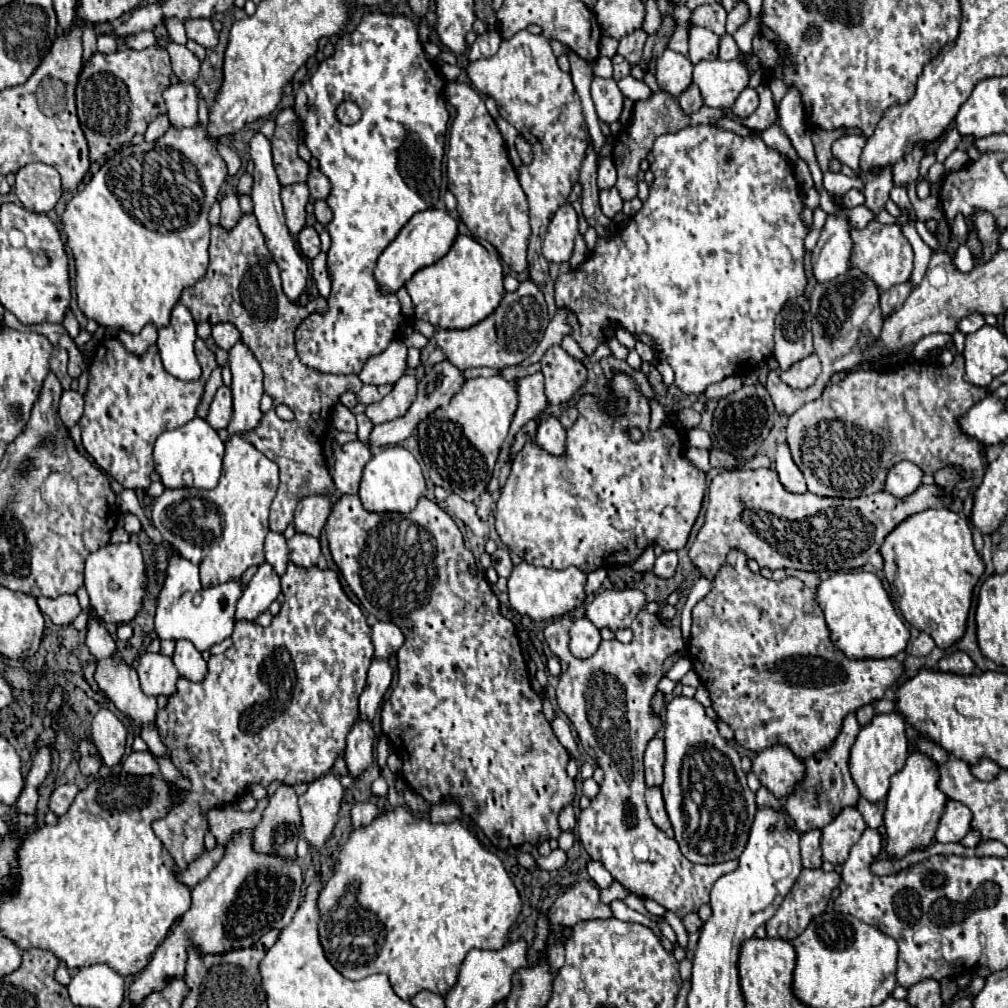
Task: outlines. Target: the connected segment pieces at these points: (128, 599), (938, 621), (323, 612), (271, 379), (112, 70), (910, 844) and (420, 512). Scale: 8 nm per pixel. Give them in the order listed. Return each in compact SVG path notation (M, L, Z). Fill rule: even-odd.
M129 540L123 544L107 544L87 556L85 588L91 598L91 608L105 624L127 624L143 608L147 594L147 566L139 542Z
M949 508L923 510L919 514L909 516L891 534L887 534L881 546L881 554L885 558L883 572L889 582L891 596L901 614L905 616L905 620L911 626L919 628L921 632L927 632L941 650L947 650L949 646L957 644L967 630L967 616L973 600L973 588L977 586L979 578L985 572L985 562L973 546L973 530L969 522Z
M289 562L281 584L285 602L273 622L263 628L255 622L239 620L231 636L233 646L225 654L209 658L205 680L191 682L179 678L177 696L171 696L167 708L157 712L157 730L169 748L169 756L193 784L191 792L177 796L179 804L163 820L153 822L153 832L181 870L205 850L203 836L209 826L203 810L215 808L217 804L231 804L251 784L269 786L273 780L311 784L319 780L343 756L347 732L353 720L359 718L359 696L365 690L367 670L373 658L371 628L365 614L345 594L335 570L319 570L317 566L301 568Z
M253 212L243 214L237 226L231 230L213 226L209 254L211 264L207 274L199 282L183 290L181 302L191 310L195 322L207 320L211 324L235 324L241 332L241 340L255 352L255 358L263 368L265 392L273 398L273 408L267 414L263 414L257 428L245 434L245 440L279 466L281 482L277 488L277 496L271 504L269 522L271 530L283 532L287 524L293 522L293 512L299 498L307 494L325 494L335 490L329 470L323 466L321 438L325 438L327 434L331 408L337 404L339 396L343 392L357 394L363 384L357 374L341 376L317 372L305 366L297 356L295 330L299 328L301 320L305 320L305 316L313 312L325 314L327 300L319 296L314 299L314 303L306 307L287 300L287 296L281 290L279 268L269 248L265 248L265 236L261 236ZM279 404L287 404L293 410L295 420L285 422L277 418L275 406ZM305 478L309 478L309 484L305 484Z
M157 46L93 54L93 58L83 66L77 84L77 114L89 142L91 162L123 144L129 144L137 132L145 132L155 116L167 112L161 92L169 86L169 74L169 54Z
M911 754L903 770L891 778L887 806L883 814L885 850L893 860L901 860L911 850L923 850L933 842L947 796L937 788L937 766L923 754Z
M341 496L331 508L329 520L325 524L325 534L327 534L329 550L331 550L335 564L341 568L343 578L347 580L347 584L351 586L355 596L361 600L365 610L369 614L373 614L377 620L387 620L387 622L401 626L401 630L405 632L405 644L397 652L397 686L391 690L389 702L383 704L381 728L383 728L385 736L391 740L389 744L391 744L393 752L403 760L401 772L403 772L405 782L411 786L411 790L421 794L429 804L441 804L451 798L461 808L463 816L473 820L483 830L483 834L491 840L493 846L509 848L509 846L541 844L541 842L557 840L561 834L557 816L561 814L561 808L569 806L575 798L575 780L569 778L567 770L565 770L567 762L569 762L569 754L559 744L557 736L551 730L549 720L541 712L541 698L531 688L525 658L523 658L521 644L517 638L517 630L505 616L501 616L499 600L497 600L493 588L489 586L483 570L477 566L473 554L465 548L463 536L461 536L457 524L453 522L453 518L445 510L441 510L435 502L427 500L425 496L419 498L417 508L409 514L369 512L363 508L359 496Z

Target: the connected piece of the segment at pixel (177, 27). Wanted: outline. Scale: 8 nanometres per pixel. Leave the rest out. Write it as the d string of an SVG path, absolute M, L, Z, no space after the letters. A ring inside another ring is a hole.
M165 18L163 26L167 28L167 32L169 32L169 36L171 36L173 42L177 42L177 44L185 44L187 42L185 26L183 26L181 20L177 20L177 18Z

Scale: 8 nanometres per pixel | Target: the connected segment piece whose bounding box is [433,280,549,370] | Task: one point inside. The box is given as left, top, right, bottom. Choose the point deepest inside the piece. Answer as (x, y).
(512, 332)

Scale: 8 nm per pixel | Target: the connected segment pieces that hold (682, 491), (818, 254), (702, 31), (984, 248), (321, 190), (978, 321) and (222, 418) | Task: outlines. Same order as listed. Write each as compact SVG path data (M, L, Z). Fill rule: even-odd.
M615 372L609 388L615 396L615 408L611 410L591 394L579 398L579 418L567 428L565 454L553 456L537 446L537 442L527 442L513 458L509 478L497 500L497 534L511 552L529 564L555 570L577 566L583 572L593 572L599 568L629 566L655 544L665 552L681 550L687 544L701 510L707 476L687 460L685 436L681 430L675 430L671 424L663 424L655 432L647 428L651 408L629 374ZM629 426L637 426L643 432L643 438L635 444L629 442L625 434Z
M831 214L821 230L819 242L811 252L813 274L819 284L835 280L849 270L851 236L849 222L843 216Z
M691 26L689 30L689 60L693 64L701 60L715 60L719 50L719 36L709 28Z
M977 210L971 218L971 224L973 224L973 230L977 232L977 238L981 240L981 256L973 256L975 264L985 264L999 252L1001 230L997 228L993 214L985 210Z
M309 170L307 186L309 186L309 192L315 200L325 200L325 196L329 196L331 184L329 184L329 178L321 170Z
M975 312L971 316L965 316L965 320L961 320L961 324L957 324L957 330L963 334L971 334L971 332L977 332L983 324L985 324L983 316L977 316L977 312Z
M219 386L219 390L213 396L213 402L209 406L207 422L215 430L223 430L229 426L229 420L233 416L233 394L229 386Z

